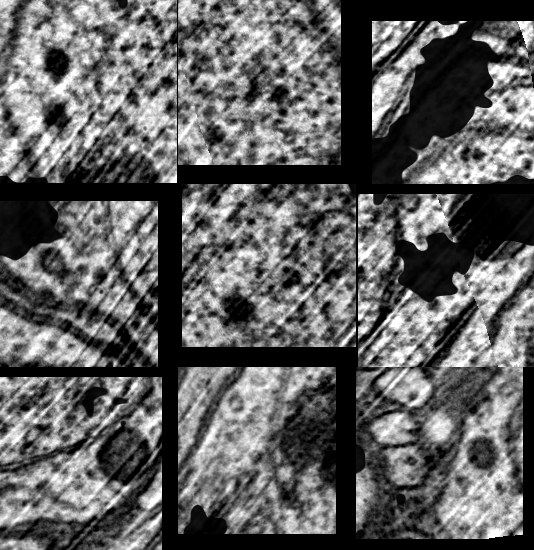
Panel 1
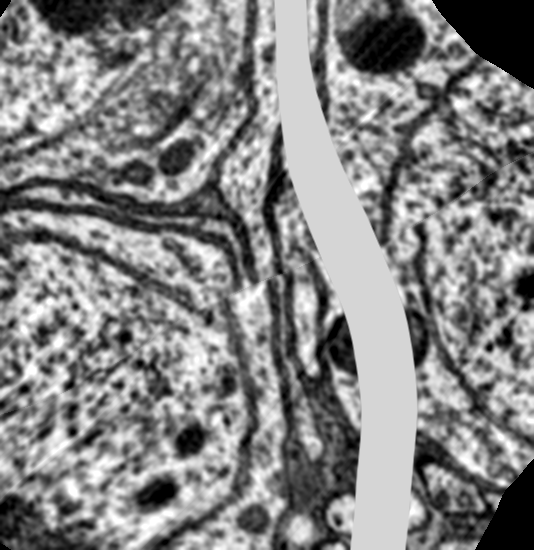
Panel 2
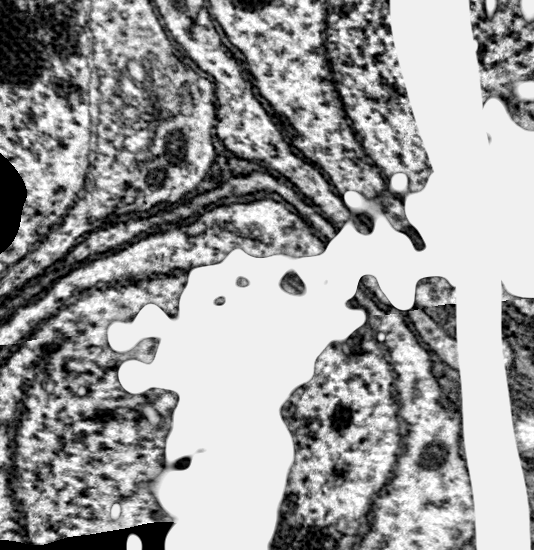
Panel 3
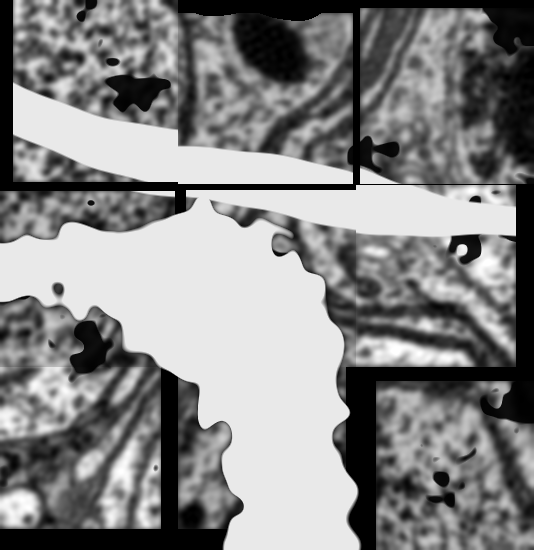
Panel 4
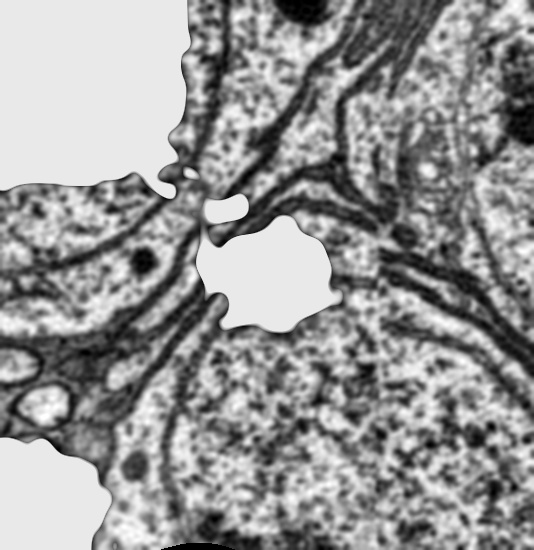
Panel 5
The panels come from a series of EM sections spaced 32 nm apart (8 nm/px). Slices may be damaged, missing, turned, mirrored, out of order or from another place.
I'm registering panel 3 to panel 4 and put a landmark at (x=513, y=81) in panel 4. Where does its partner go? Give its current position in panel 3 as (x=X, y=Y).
(x=21, y=25)

